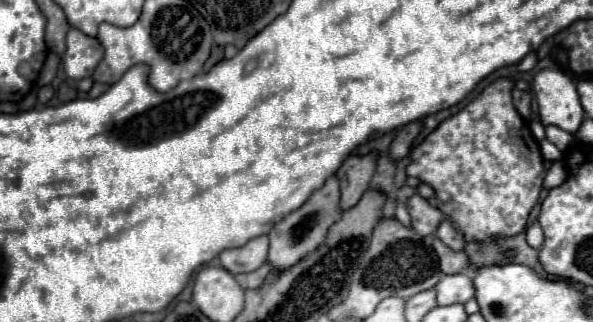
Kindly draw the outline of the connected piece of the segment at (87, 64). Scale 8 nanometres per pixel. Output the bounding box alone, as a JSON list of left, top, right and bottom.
[62,26,104,80]

